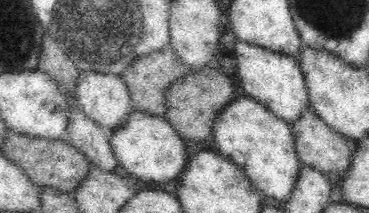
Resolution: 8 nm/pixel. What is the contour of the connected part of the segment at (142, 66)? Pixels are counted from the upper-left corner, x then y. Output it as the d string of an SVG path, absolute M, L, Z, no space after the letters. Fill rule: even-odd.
M169 44L159 51L137 58L120 76L128 87L133 109L163 118L167 111L165 90L175 80L182 80L189 73L189 68L175 55L173 46Z

